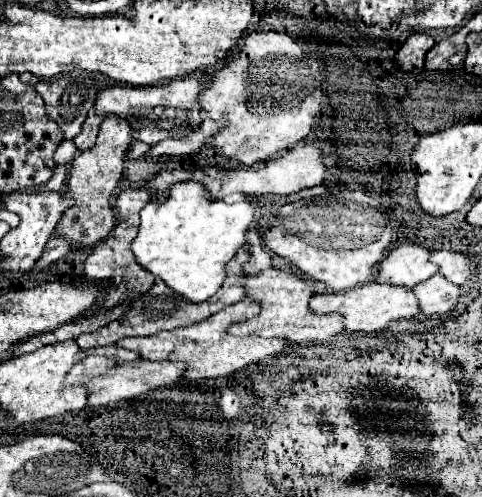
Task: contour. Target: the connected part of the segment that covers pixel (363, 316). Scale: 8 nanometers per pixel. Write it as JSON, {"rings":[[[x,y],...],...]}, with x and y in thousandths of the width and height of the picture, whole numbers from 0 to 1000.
{"rings":[[[780,567],[743,575],[718,588],[656,592],[643,604],[643,624],[651,632],[705,632],[714,640],[718,668],[755,668],[755,672],[780,672],[793,660],[801,660],[809,648],[855,644],[867,632],[859,592],[851,592],[846,579],[801,575],[801,571],[780,571]]]}

